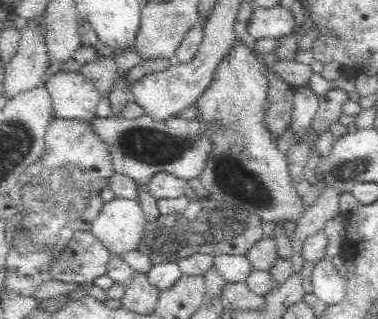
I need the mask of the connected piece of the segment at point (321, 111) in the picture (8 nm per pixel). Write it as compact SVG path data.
M334 88L318 98L319 107L311 124L313 132L317 134L328 130L331 124L338 122L338 118L343 115L342 106L350 96L346 90Z

